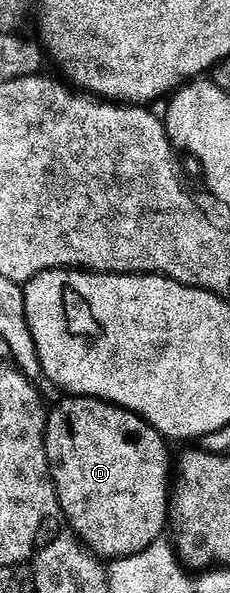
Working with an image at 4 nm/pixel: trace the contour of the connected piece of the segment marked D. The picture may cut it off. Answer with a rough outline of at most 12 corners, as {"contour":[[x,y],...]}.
{"contour":[[64,396],[44,439],[60,506],[104,560],[170,522],[169,443]]}

